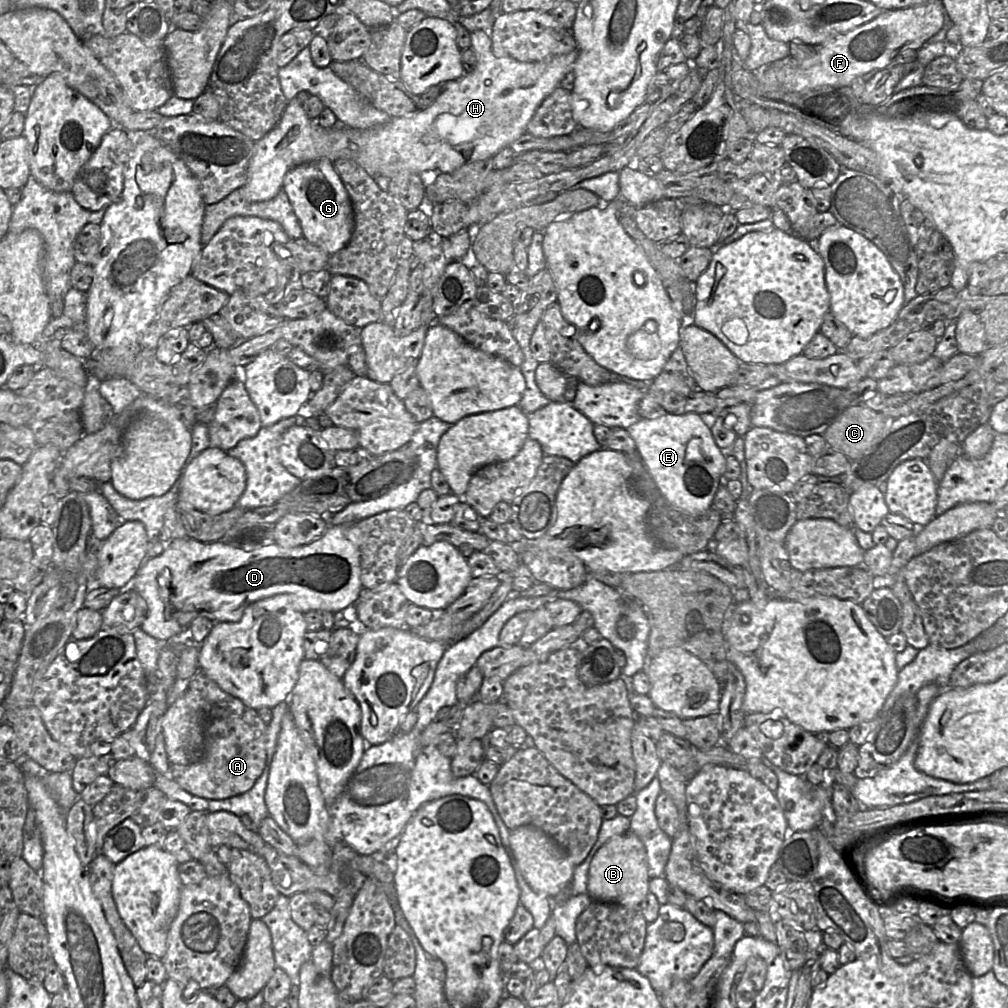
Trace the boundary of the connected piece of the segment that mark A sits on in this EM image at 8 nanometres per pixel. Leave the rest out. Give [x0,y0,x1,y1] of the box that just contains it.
[170,671,266,800]

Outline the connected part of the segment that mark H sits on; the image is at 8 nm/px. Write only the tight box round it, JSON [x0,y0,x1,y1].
[242,30,578,202]

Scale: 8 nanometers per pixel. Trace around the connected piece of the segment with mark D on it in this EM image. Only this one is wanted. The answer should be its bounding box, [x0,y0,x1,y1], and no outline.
[124,525,363,641]

